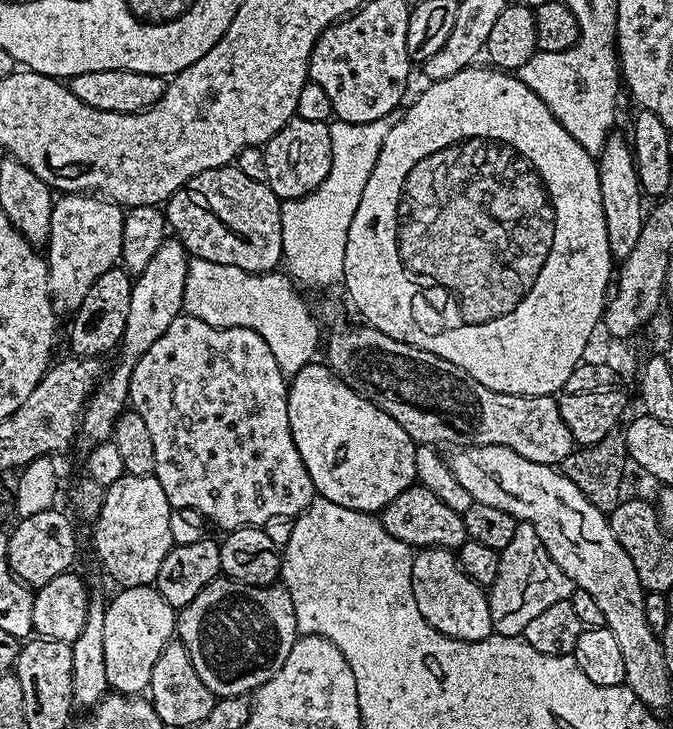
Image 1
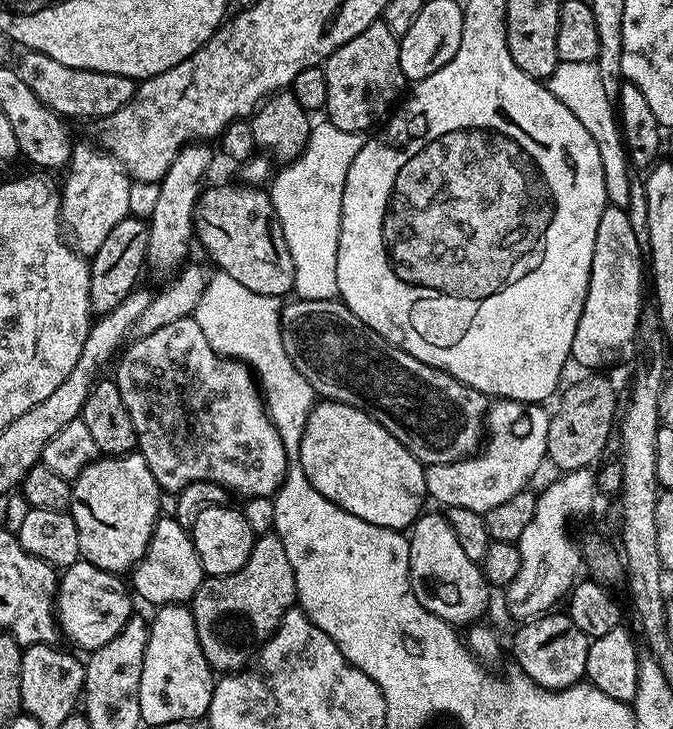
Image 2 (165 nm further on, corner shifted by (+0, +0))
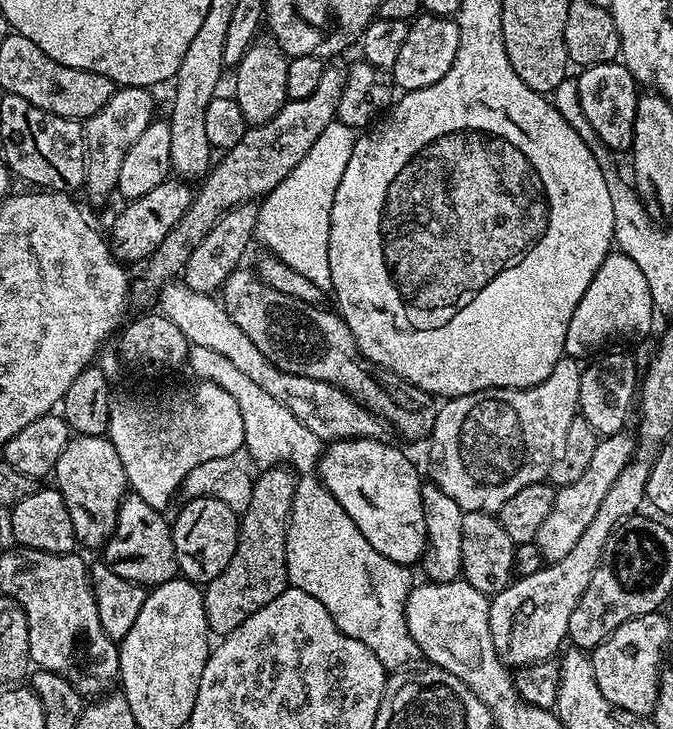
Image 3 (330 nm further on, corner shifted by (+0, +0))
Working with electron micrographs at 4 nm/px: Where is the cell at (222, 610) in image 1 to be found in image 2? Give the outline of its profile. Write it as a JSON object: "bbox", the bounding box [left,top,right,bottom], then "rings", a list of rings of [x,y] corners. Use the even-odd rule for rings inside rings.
{"bbox":[192,531,296,674],"rings":[[[275,531],[257,535],[256,544],[250,550],[250,558],[246,558],[246,566],[242,566],[242,570],[225,576],[207,577],[192,596],[192,617],[198,630],[202,654],[206,654],[206,662],[220,674],[239,672],[253,659],[260,645],[275,634],[282,618],[287,612],[293,611],[296,603],[296,579],[290,566],[290,558],[286,558],[286,546],[276,536]]]}

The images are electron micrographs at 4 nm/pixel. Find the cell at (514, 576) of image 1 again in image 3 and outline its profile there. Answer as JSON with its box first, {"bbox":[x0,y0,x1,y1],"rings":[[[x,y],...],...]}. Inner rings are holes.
{"bbox":[534,431,636,561],"rings":[[[623,431],[603,437],[596,445],[594,458],[590,458],[590,466],[586,474],[582,474],[578,482],[570,482],[570,486],[557,491],[554,510],[550,510],[546,522],[542,522],[542,527],[538,530],[534,541],[540,553],[544,555],[545,561],[566,558],[566,554],[570,554],[570,549],[577,544],[578,538],[582,538],[586,526],[590,526],[594,514],[598,514],[598,506],[602,506],[602,498],[606,498],[610,486],[614,486],[614,480],[618,478],[618,474],[622,474],[622,470],[636,453],[636,440],[628,435],[627,431]]]}

